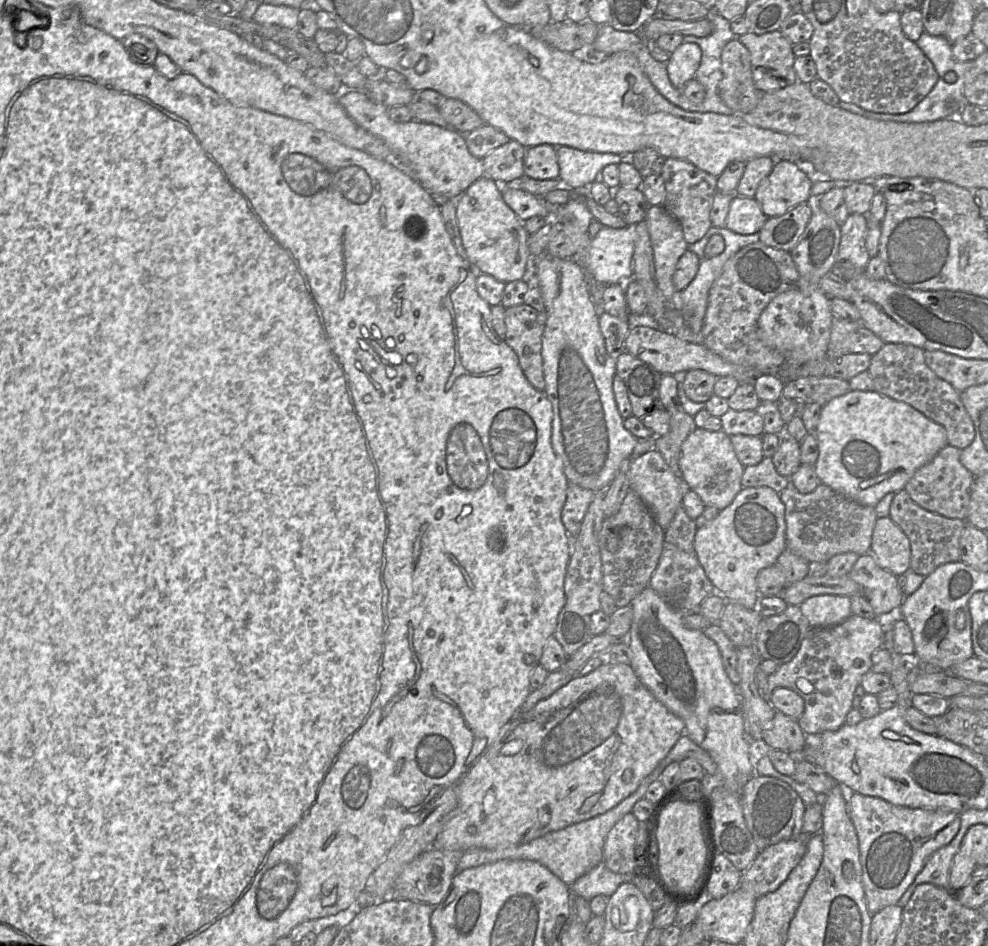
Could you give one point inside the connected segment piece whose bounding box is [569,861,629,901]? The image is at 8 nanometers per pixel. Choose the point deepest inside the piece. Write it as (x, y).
(600, 880)

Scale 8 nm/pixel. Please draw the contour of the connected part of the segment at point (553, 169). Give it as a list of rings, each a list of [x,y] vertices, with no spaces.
[[[549,144],[527,148],[524,156],[524,176],[537,180],[559,179],[556,148]]]

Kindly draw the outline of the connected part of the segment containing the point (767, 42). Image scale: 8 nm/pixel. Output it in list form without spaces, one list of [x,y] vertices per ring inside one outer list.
[[[780,30],[761,35],[748,32],[737,39],[750,53],[752,77],[757,89],[776,91],[798,81],[793,44]]]

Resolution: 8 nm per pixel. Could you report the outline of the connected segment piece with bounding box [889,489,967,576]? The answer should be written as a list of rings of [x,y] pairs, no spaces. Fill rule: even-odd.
[[[904,489],[895,493],[890,505],[889,516],[909,539],[911,546],[910,570],[927,576],[942,564],[960,561],[959,540],[967,521],[948,518],[922,508]]]

